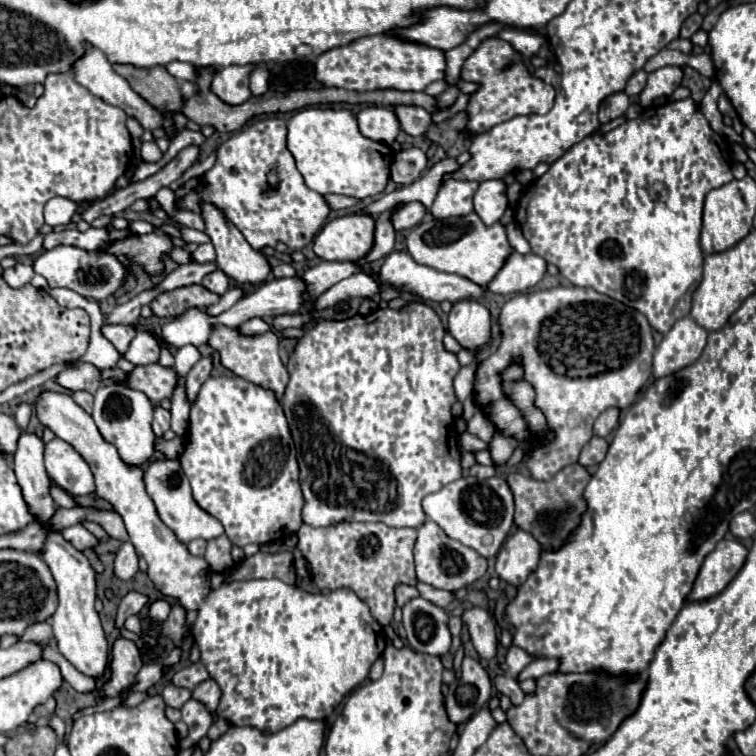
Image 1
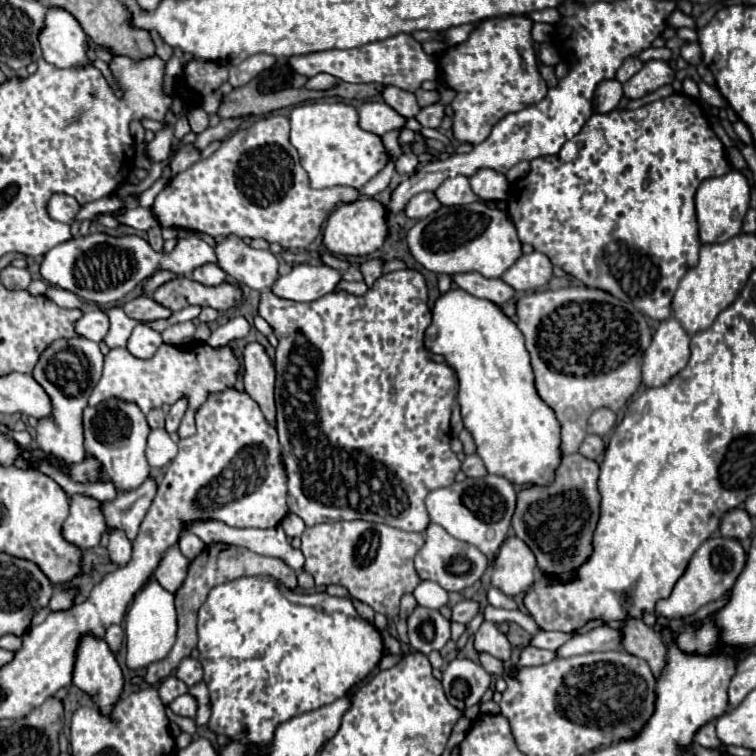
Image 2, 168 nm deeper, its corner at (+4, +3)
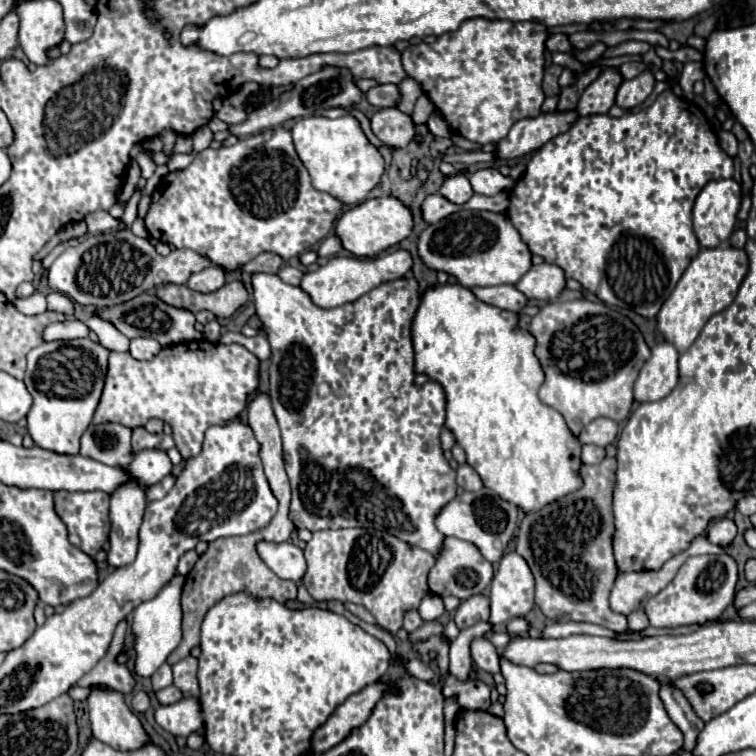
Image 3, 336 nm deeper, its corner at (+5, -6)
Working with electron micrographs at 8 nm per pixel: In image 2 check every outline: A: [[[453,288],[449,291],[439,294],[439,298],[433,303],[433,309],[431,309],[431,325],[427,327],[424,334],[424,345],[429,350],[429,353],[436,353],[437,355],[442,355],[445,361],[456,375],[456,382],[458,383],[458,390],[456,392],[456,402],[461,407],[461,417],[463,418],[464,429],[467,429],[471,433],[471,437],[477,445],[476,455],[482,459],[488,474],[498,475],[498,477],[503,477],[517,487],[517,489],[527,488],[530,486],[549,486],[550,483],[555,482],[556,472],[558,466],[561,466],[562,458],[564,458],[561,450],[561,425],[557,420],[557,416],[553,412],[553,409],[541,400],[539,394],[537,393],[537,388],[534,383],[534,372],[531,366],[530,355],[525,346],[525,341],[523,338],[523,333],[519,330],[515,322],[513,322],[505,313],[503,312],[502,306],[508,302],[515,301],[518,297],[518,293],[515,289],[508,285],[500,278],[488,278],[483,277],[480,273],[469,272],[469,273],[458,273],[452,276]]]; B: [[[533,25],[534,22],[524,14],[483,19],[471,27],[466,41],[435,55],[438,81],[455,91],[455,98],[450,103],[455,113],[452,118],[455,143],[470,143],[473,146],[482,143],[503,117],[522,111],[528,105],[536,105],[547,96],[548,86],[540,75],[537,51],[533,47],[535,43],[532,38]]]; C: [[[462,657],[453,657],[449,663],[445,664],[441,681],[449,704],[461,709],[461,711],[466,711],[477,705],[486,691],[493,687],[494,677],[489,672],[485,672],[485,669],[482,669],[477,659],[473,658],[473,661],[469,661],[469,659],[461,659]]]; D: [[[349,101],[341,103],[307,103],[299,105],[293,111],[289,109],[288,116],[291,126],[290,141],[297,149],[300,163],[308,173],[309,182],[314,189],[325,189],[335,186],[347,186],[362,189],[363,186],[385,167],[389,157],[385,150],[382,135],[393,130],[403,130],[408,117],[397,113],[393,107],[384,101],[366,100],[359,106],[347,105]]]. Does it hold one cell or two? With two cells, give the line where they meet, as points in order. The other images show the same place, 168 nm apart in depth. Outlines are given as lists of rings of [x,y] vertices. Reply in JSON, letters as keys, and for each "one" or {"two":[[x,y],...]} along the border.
{"A":{"two":[[453,286],[456,285],[474,296],[485,298],[501,306]]},"B":"one","C":"one","D":{"two":[[358,108],[358,124],[362,128],[381,136]]}}

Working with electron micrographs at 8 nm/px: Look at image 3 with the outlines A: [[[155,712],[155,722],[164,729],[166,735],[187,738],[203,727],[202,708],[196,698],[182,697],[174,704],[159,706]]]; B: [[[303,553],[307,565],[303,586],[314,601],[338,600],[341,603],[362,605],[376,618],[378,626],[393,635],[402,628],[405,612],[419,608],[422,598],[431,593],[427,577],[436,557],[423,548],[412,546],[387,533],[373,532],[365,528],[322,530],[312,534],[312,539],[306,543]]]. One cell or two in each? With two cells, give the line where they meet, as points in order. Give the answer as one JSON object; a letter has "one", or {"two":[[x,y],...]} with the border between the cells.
{"A":"one","B":"one"}

